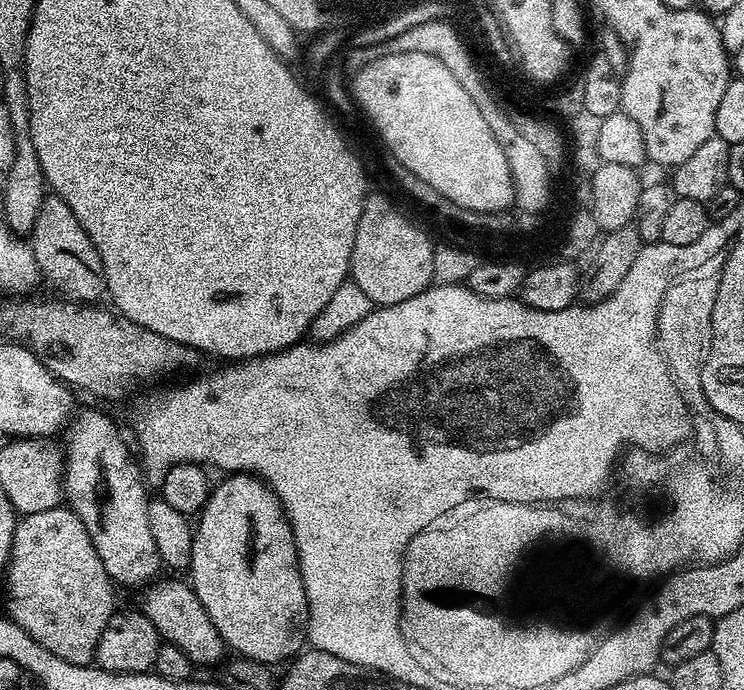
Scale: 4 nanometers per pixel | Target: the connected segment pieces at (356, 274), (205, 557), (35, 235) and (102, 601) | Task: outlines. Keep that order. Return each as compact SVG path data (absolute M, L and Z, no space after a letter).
M365 195L362 218L358 218L358 234L354 234L350 278L373 305L406 302L406 298L414 298L414 294L433 283L433 247L427 234L415 228L386 197Z
M228 474L223 479L209 491L208 501L198 516L200 525L197 523L194 528L190 583L202 606L206 606L210 622L214 622L235 655L276 666L279 660L291 661L305 647L308 630L308 603L294 534L280 499L264 481L251 474Z
M45 195L42 206L38 210L38 218L34 218L34 226L30 233L32 253L40 267L41 277L49 280L57 288L61 297L72 302L96 302L106 292L104 267L102 258L90 242L90 234L82 230L82 222L74 218L74 210L66 206L61 196Z
M67 506L38 510L38 514L23 517L16 525L12 557L8 560L6 575L7 619L30 634L34 642L50 650L50 654L71 664L91 665L96 658L98 638L102 638L102 630L106 630L106 622L110 622L118 604L112 593L114 582L106 574L106 566L102 566L102 558L98 558L98 550L94 550L94 542L86 526L82 526L82 518L78 518L78 514L74 514Z

